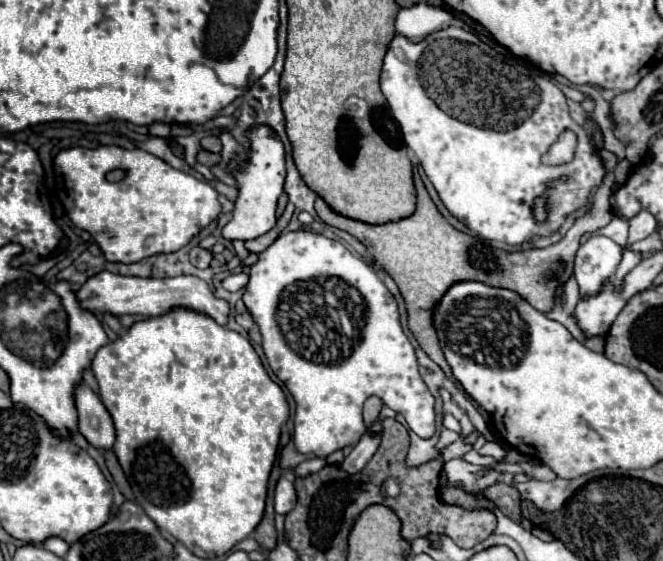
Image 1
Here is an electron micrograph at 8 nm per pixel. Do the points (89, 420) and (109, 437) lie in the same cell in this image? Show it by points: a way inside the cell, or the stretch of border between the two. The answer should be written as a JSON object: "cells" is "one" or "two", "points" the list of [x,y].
{"cells":"one","points":[[96,442]]}

